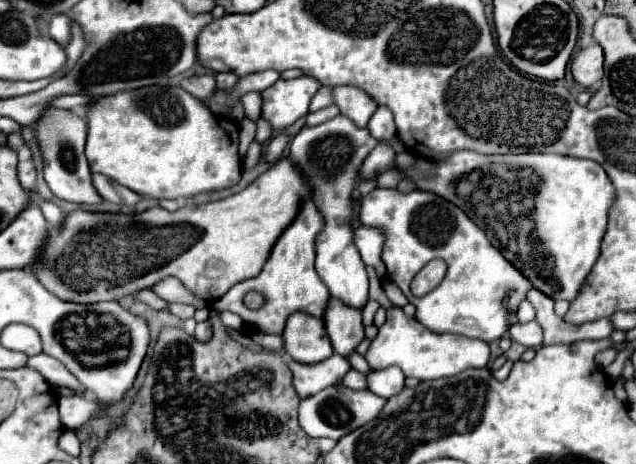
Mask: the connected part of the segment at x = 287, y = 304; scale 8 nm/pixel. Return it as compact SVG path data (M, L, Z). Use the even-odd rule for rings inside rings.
M308 201L306 205L302 205L296 221L292 221L292 225L276 241L260 275L234 285L222 299L214 301L212 307L216 307L218 311L222 311L222 309L232 311L232 313L240 315L248 325L254 325L254 329L258 329L260 333L270 333L270 335L282 335L284 325L288 321L286 317L290 317L296 311L322 319L324 309L328 307L328 301L330 301L330 293L328 293L326 285L320 281L320 277L314 271L316 237L320 235L322 229L324 229L322 213L316 209L316 205L312 201ZM248 291L256 291L264 297L264 305L258 311L250 311L244 305L244 293L248 293Z

